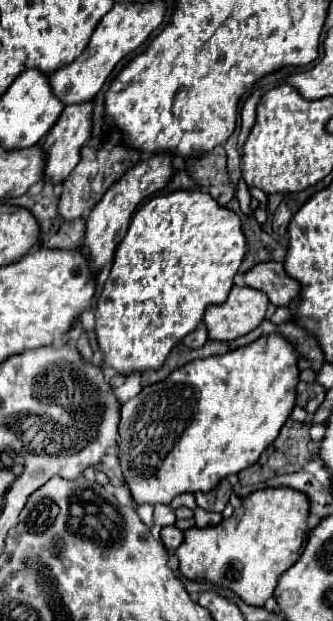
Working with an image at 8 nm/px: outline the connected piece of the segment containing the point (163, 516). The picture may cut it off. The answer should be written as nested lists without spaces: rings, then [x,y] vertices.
[[[164,504],[154,506],[154,524],[170,526],[174,522],[176,522],[176,516],[174,516],[174,510],[170,506],[164,506]]]

